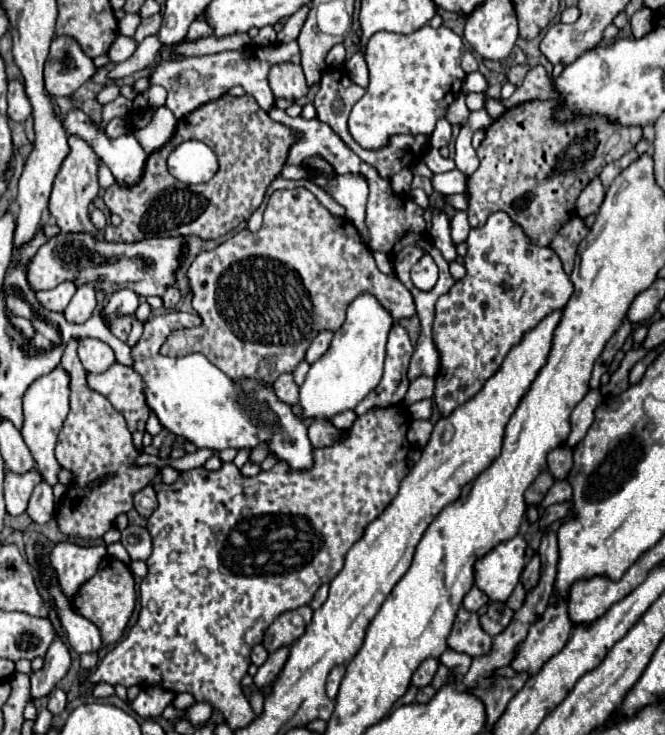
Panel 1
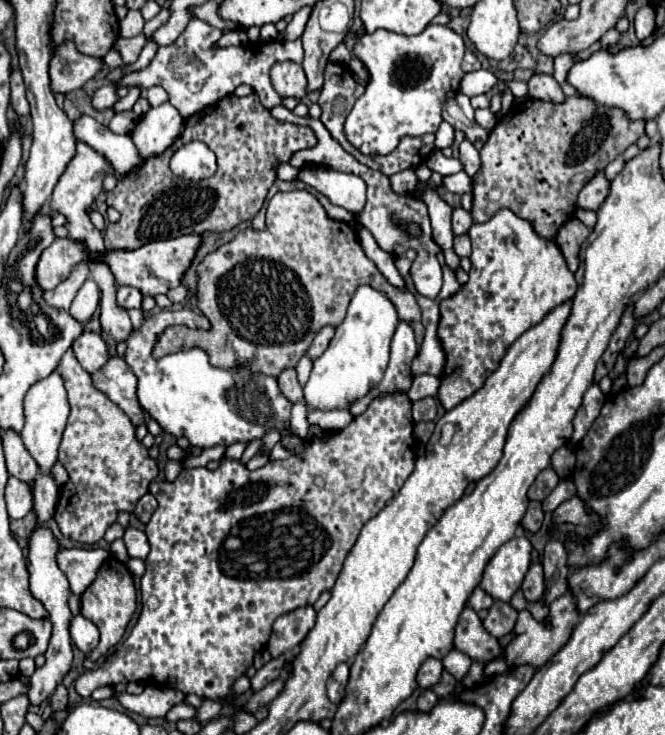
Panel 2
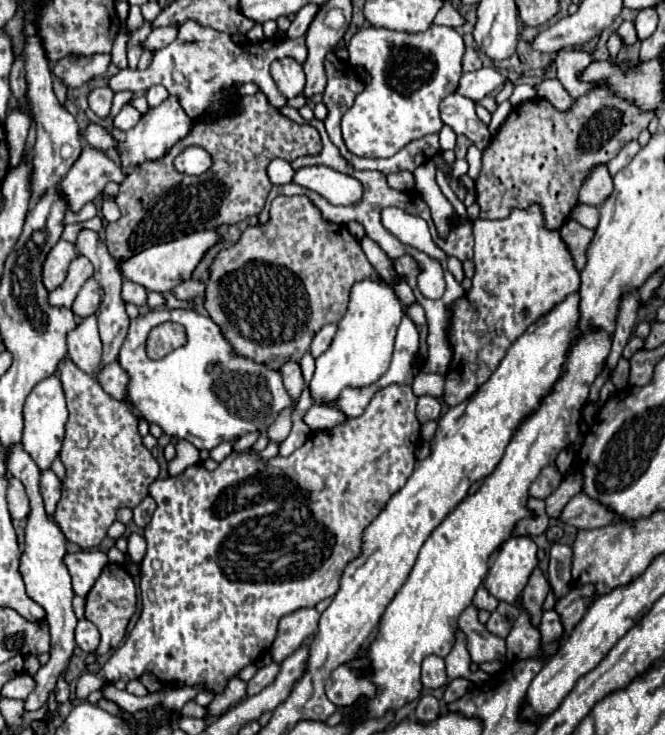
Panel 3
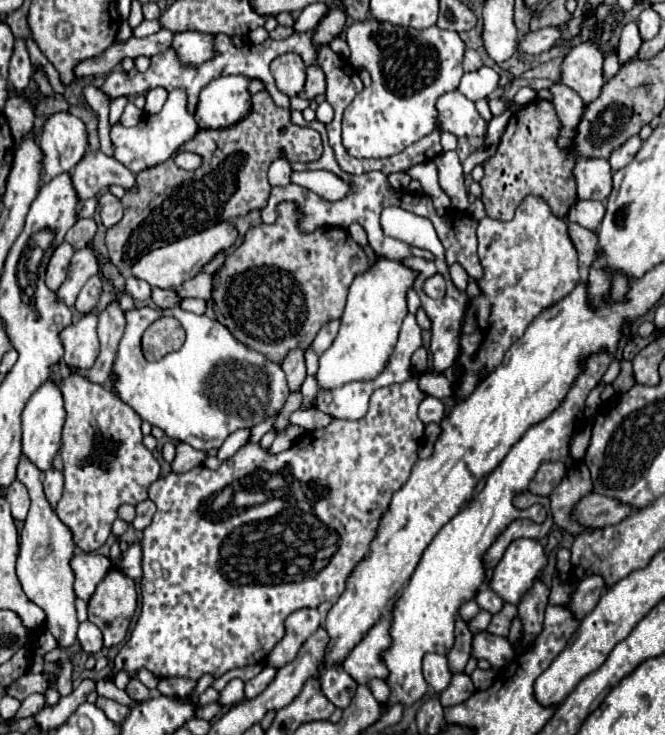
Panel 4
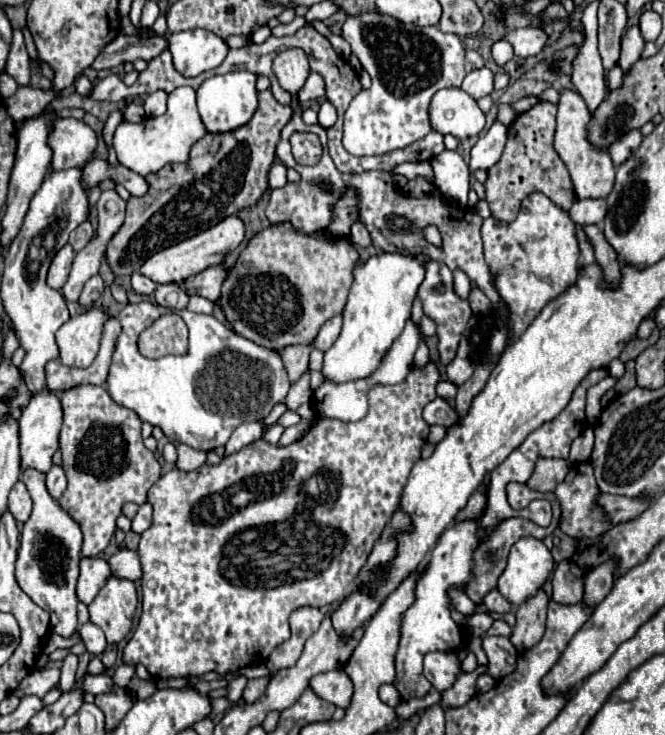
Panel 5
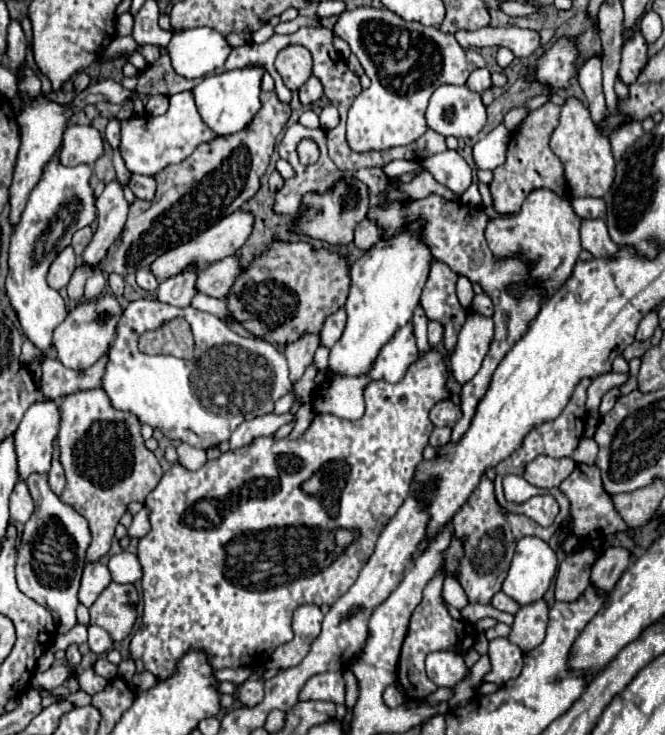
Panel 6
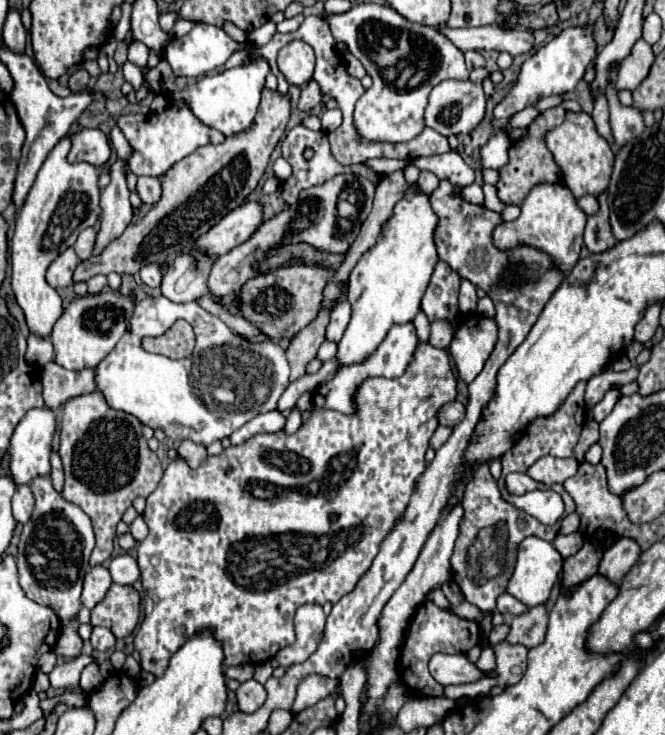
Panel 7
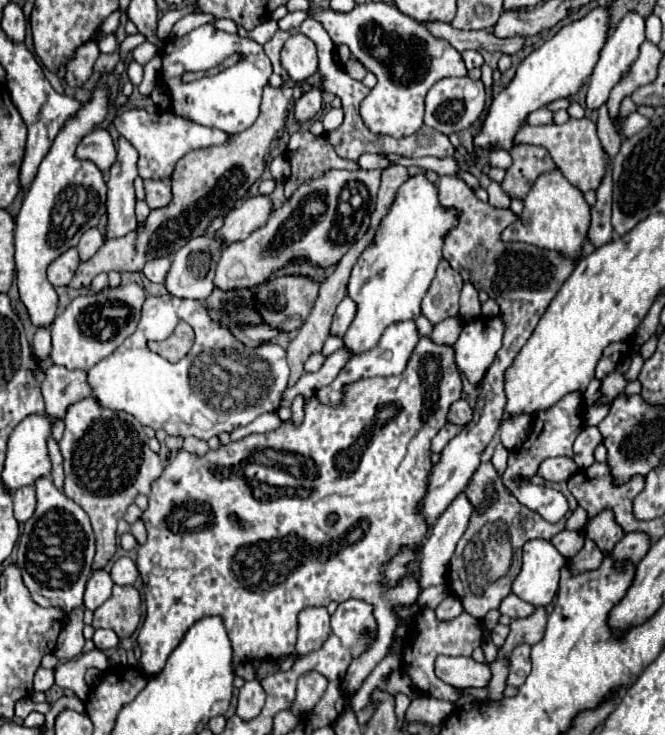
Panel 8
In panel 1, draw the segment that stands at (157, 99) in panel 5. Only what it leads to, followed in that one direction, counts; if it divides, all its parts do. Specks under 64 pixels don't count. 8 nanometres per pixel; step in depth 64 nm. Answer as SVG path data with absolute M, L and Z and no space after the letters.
M150 86L150 90L148 90L148 102L150 102L152 108L162 106L162 104L166 102L166 92L164 92L164 88L160 88L160 86Z

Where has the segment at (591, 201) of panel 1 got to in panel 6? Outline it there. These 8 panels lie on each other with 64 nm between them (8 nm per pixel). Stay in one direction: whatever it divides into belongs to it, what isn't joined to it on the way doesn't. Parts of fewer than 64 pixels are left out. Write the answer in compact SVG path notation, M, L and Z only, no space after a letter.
M568 98L562 106L560 124L550 138L552 152L564 164L564 174L568 182L568 190L572 198L578 196L594 196L602 198L614 180L614 156L608 142L608 136L602 136L598 126L592 122L590 112L576 98Z

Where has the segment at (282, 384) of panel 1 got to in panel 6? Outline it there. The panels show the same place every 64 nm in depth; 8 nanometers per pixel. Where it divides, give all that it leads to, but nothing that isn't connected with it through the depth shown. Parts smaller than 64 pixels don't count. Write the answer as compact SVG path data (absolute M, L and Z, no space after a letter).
M302 334L296 342L286 346L284 354L286 354L286 360L288 360L292 382L302 378L306 366L312 364L314 352L316 352L318 346L320 346L320 336L318 334Z

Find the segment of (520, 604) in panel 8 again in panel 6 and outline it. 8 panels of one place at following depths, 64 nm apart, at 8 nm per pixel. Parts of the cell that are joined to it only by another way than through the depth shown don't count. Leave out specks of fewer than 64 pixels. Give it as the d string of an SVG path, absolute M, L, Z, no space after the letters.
M498 592L494 598L492 598L492 606L502 610L502 612L508 612L508 614L516 614L520 610L520 604L516 600L512 600L510 596L506 596L504 592Z

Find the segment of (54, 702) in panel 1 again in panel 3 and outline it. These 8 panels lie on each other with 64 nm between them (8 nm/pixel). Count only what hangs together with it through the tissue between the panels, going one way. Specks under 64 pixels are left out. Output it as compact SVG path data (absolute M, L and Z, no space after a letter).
M64 674L58 678L58 684L56 684L54 694L56 694L56 698L58 698L58 702L60 702L60 704L62 704L62 702L66 702L66 700L70 698L70 686L68 686L68 682L66 682Z

